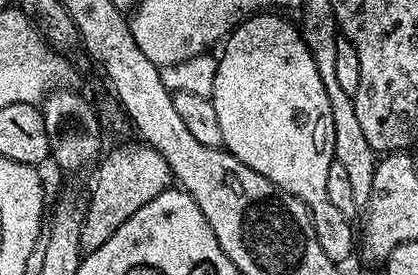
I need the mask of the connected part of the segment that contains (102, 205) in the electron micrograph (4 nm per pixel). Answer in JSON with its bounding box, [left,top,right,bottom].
[81,141,173,253]

